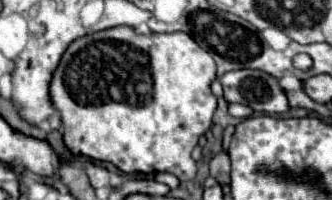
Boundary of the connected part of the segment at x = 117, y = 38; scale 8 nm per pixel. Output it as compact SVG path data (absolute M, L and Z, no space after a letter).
M112 27L106 31L98 31L98 33L90 33L86 37L76 39L64 53L54 77L52 77L52 85L50 85L50 95L52 95L52 103L58 109L58 113L62 115L62 133L64 133L64 143L70 147L72 153L80 153L92 161L104 161L104 163L112 163L116 165L120 171L124 173L160 173L160 171L168 171L174 173L180 181L188 181L196 177L196 163L192 159L192 149L198 145L200 135L204 135L210 125L212 125L212 117L216 111L216 97L210 91L212 81L216 79L216 65L214 59L210 57L210 53L206 53L190 35L186 33L152 33L152 35L138 35L132 27Z

